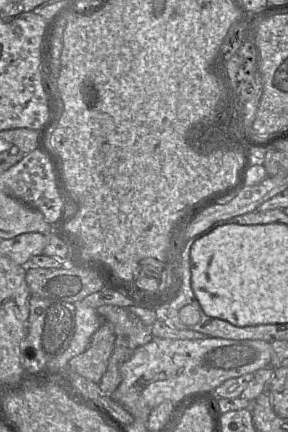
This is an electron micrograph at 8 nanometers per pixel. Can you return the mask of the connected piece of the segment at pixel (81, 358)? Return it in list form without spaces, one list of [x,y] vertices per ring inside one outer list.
[[[104,321],[92,335],[88,348],[69,361],[68,372],[75,372],[90,381],[99,383],[106,372],[114,343],[112,325]]]

